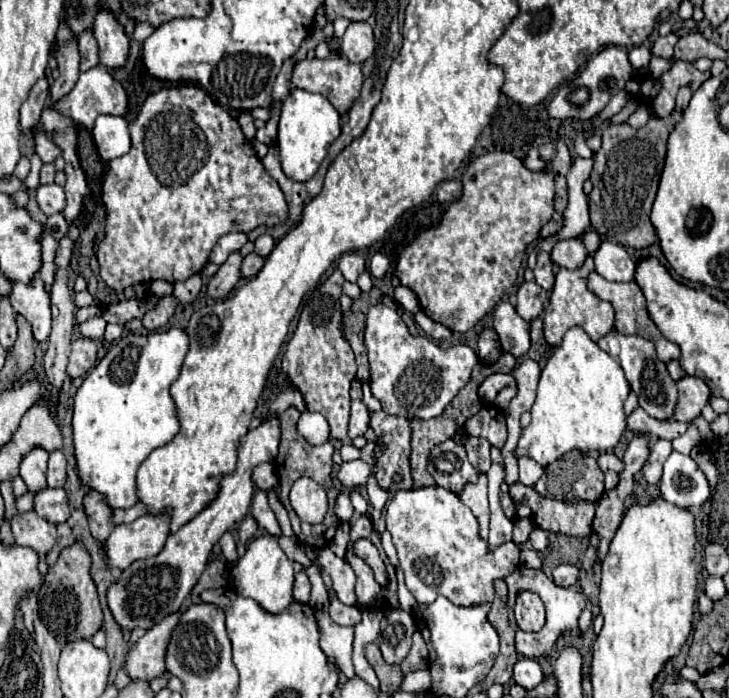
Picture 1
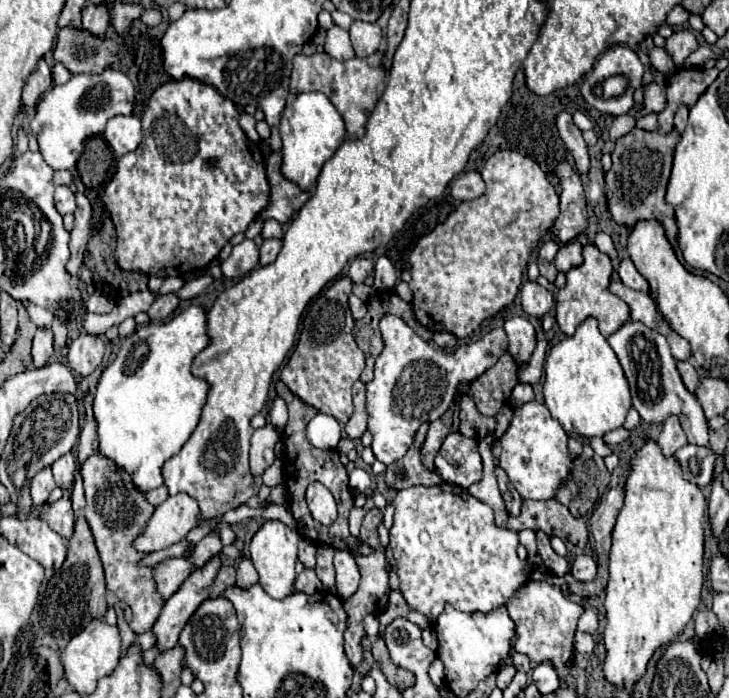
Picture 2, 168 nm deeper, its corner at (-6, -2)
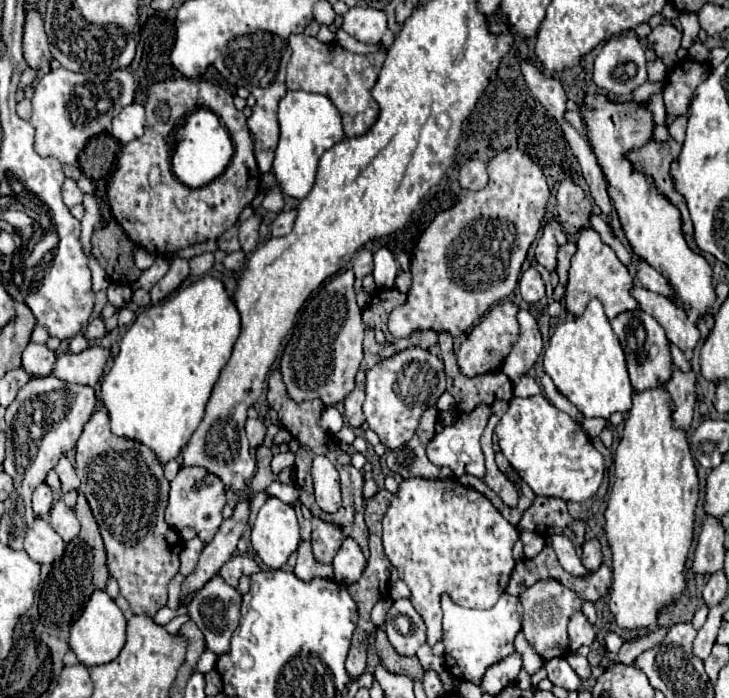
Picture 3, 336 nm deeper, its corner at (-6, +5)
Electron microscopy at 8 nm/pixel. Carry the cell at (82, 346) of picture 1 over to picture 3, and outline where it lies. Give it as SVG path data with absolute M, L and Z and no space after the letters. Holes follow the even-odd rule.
M96 316L84 330L84 336L88 340L90 346L96 346L104 336L106 336L106 326L104 326L104 320L100 316Z

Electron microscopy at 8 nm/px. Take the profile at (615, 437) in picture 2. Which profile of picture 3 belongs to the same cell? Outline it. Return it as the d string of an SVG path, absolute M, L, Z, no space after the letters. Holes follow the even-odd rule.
M604 418L584 420L584 424L582 424L584 434L586 434L588 438L596 438L596 436L600 436L600 432L602 432L606 426L608 426L608 420L604 420Z

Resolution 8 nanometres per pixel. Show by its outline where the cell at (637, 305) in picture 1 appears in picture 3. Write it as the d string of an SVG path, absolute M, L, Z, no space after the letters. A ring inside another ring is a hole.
M634 284L630 294L636 298L638 308L656 318L658 324L666 330L666 336L680 350L690 350L698 344L700 332L694 322L688 320L686 312L670 298L660 296L656 292L648 292L646 288Z

